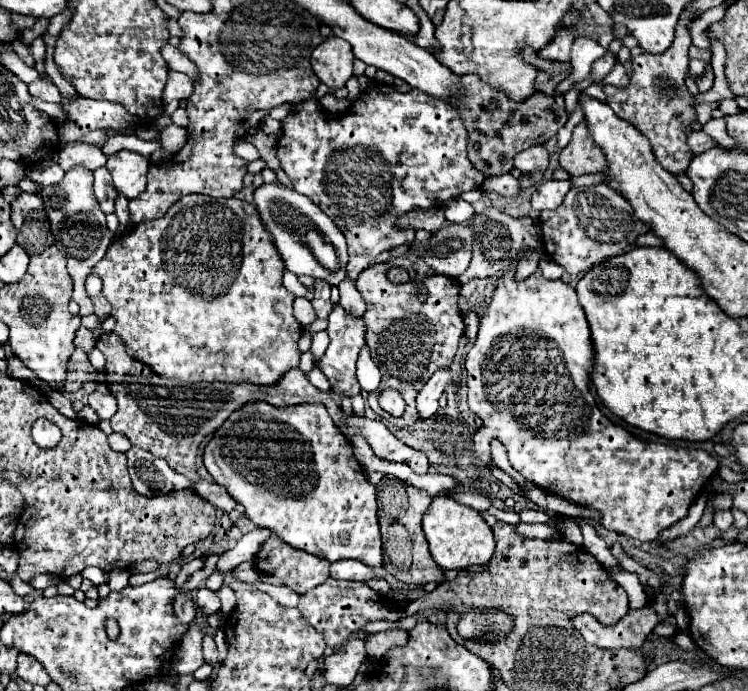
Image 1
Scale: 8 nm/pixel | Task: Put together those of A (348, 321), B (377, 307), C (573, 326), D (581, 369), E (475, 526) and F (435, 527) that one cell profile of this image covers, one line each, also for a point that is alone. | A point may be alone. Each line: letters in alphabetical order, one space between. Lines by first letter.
A
B
C D
E F

